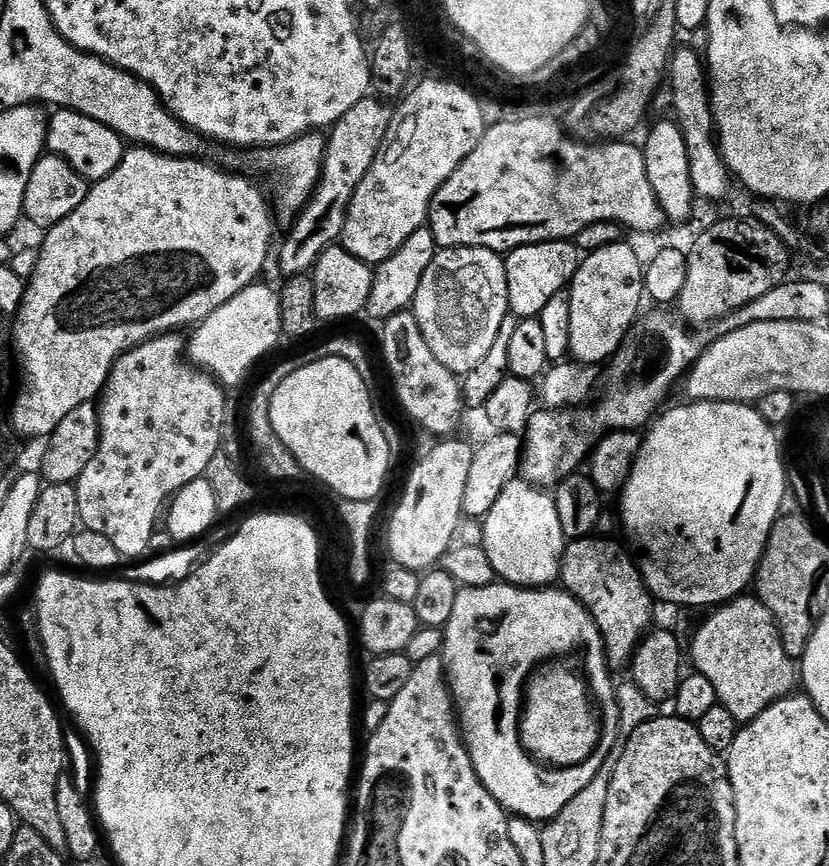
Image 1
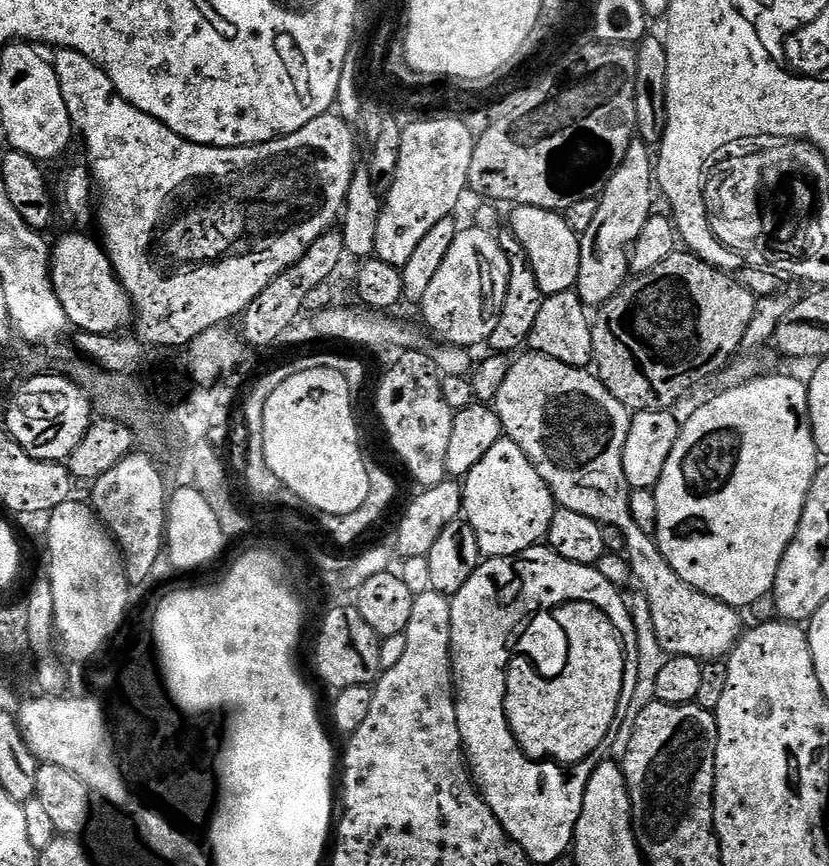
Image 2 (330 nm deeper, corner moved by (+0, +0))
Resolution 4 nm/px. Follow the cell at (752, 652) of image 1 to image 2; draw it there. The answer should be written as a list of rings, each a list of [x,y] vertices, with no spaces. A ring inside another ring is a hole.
[[[526,352],[522,355],[524,356],[509,363],[502,386],[492,401],[505,437],[514,441],[530,458],[531,464],[538,470],[538,474],[541,474],[559,507],[594,518],[602,526],[618,526],[618,530],[622,531],[627,544],[624,552],[630,563],[633,579],[636,584],[640,583],[644,590],[642,594],[651,612],[656,638],[670,658],[688,656],[702,662],[711,662],[727,657],[742,635],[741,613],[683,582],[682,578],[675,574],[674,568],[666,562],[655,537],[642,530],[630,513],[631,488],[622,469],[622,450],[625,448],[633,415],[606,390],[605,384],[595,373],[566,366],[565,363],[540,353]]]

